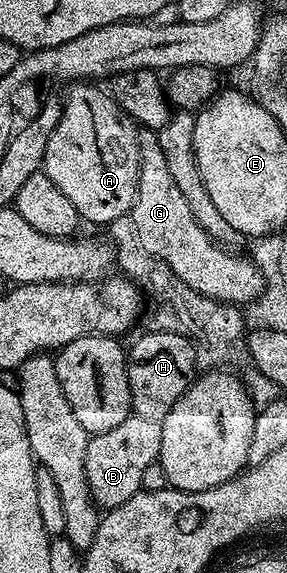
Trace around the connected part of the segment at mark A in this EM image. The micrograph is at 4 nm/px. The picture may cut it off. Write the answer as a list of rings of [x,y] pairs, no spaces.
[[[77,82],[64,93],[61,117],[51,138],[47,138],[43,171],[47,178],[51,178],[51,182],[55,182],[55,186],[59,186],[59,190],[63,190],[63,194],[67,194],[71,206],[75,206],[82,221],[109,224],[120,216],[130,215],[141,165],[141,148],[137,145],[137,134],[134,121],[121,111],[112,95],[106,89],[104,92],[96,83]]]

